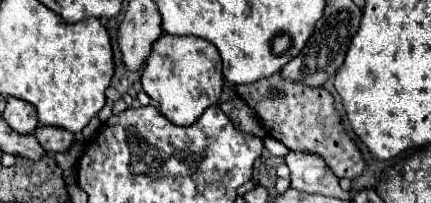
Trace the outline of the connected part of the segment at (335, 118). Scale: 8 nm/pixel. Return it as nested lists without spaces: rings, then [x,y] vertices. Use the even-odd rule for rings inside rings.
[[[274,73],[256,83],[236,85],[236,93],[246,101],[248,107],[254,109],[258,119],[262,119],[266,135],[282,141],[290,151],[306,151],[306,153],[322,155],[326,165],[334,171],[336,177],[354,179],[364,171],[366,163],[362,151],[358,149],[356,141],[344,131],[340,115],[334,107],[334,97],[324,87],[308,87],[302,83],[288,81],[280,73]],[[270,87],[278,87],[286,91],[286,97],[278,101],[270,99],[268,97]]]

